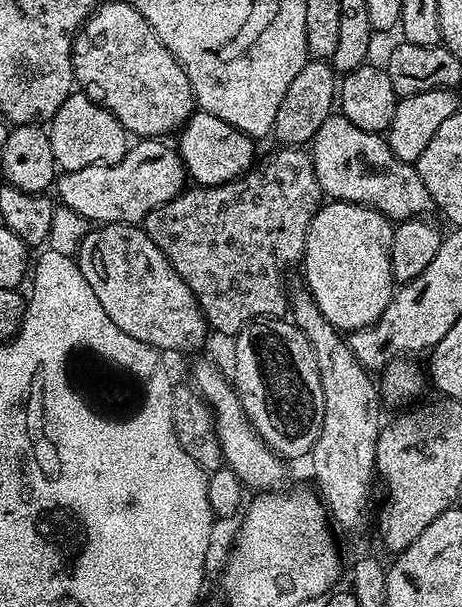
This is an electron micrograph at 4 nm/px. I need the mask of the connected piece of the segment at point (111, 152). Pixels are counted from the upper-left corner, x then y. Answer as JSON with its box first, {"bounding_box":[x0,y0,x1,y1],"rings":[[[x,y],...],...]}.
{"bounding_box":[47,90,131,172],"rings":[[[80,90],[74,91],[63,106],[59,106],[52,120],[48,121],[47,131],[55,162],[61,172],[83,170],[83,166],[114,164],[122,160],[131,147],[125,127],[103,105],[95,103]]]}

